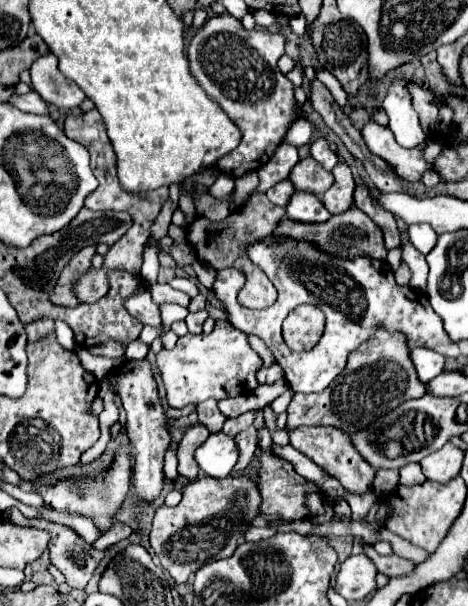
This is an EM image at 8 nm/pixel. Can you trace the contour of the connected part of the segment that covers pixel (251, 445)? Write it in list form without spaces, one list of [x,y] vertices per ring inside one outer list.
[[[253,426],[247,430],[240,432],[234,439],[239,450],[239,459],[235,466],[236,471],[247,468],[253,458],[258,446],[257,430]]]

